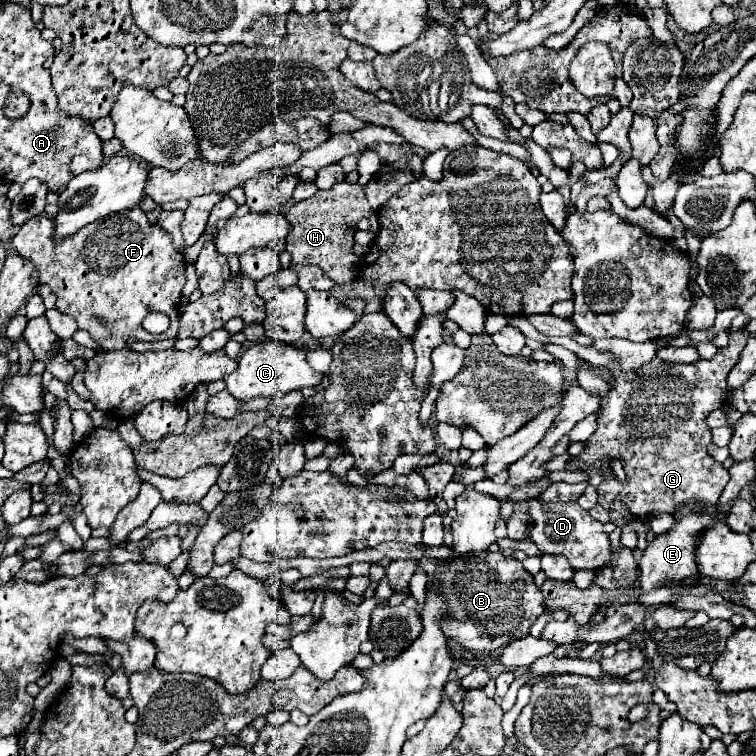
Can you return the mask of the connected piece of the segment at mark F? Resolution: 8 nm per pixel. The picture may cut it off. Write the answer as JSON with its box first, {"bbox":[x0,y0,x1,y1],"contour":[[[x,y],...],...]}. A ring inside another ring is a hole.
{"bbox":[11,207,185,351],"contour":[[[133,207],[127,211],[119,211],[117,215],[109,215],[99,219],[97,223],[85,225],[77,235],[69,239],[53,239],[53,221],[49,217],[29,219],[17,235],[11,239],[15,251],[27,257],[39,271],[39,283],[49,285],[57,297],[57,309],[75,317],[79,329],[91,333],[93,341],[105,349],[115,351],[123,349],[129,337],[139,341],[159,341],[159,339],[173,339],[179,327],[179,301],[181,289],[185,285],[185,261],[179,251],[175,251],[171,243],[171,235],[161,229],[159,225],[151,225],[147,215],[141,207]],[[147,313],[165,313],[171,319],[171,325],[161,335],[151,335],[141,327],[141,321]]]}

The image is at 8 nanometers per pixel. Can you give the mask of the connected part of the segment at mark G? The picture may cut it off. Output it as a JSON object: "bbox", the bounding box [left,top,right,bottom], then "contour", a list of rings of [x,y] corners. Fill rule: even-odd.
{"bbox":[555,329,747,515],"contour":[[[739,329],[729,333],[729,345],[719,349],[711,361],[699,359],[691,365],[675,365],[655,357],[639,371],[625,373],[619,369],[619,363],[611,353],[581,347],[569,337],[555,337],[555,345],[571,349],[595,367],[607,367],[615,379],[615,387],[609,391],[609,397],[599,409],[599,427],[587,439],[587,457],[571,457],[573,465],[569,467],[577,469],[583,465],[609,465],[607,457],[623,461],[629,483],[623,485],[615,475],[609,475],[597,489],[599,503],[605,509],[613,499],[619,497],[627,503],[631,515],[675,513],[681,505],[717,503],[729,481],[729,473],[707,453],[711,431],[705,425],[705,417],[713,409],[725,405],[729,397],[727,375],[739,361],[747,339],[747,329]],[[667,439],[673,441],[669,443],[669,451]],[[685,457],[689,457],[689,461]]]}

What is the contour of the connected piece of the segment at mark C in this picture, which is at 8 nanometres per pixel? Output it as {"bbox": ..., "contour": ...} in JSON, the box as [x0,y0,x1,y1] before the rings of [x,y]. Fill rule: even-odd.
{"bbox":[225,341,325,401],"contour":[[[261,341],[253,347],[249,347],[241,355],[237,369],[225,377],[227,391],[239,401],[249,401],[249,399],[255,399],[261,395],[281,397],[295,389],[319,385],[325,375],[321,375],[309,367],[309,363],[305,359],[305,351],[309,351],[305,345],[287,345],[287,343],[277,343],[277,341]]]}

